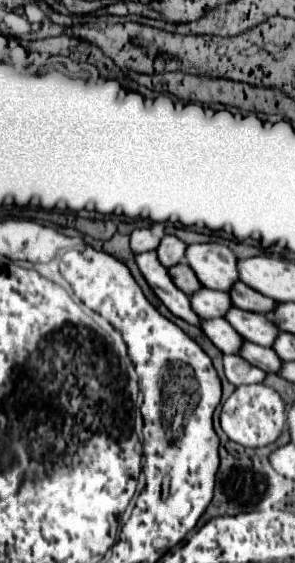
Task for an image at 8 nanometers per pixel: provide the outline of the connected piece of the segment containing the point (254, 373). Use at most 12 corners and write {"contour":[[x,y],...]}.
{"contour":[[236,354],[224,356],[224,374],[234,386],[256,384],[264,370]]}

